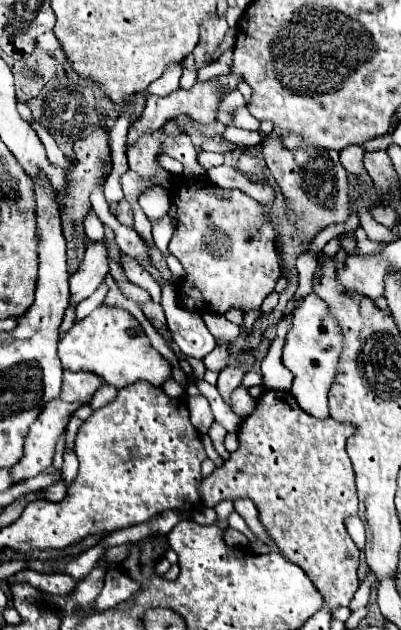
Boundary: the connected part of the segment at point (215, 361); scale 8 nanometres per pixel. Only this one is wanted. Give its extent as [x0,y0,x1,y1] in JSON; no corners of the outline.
[204,342,230,372]

